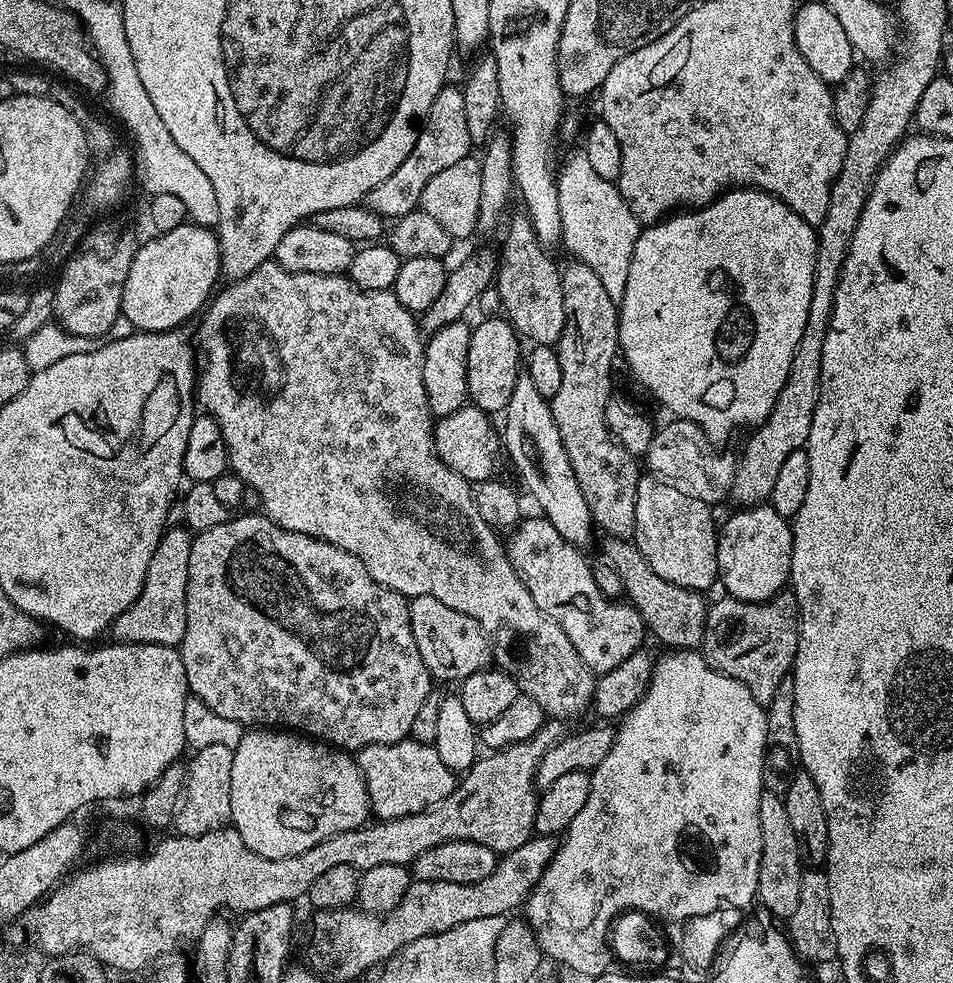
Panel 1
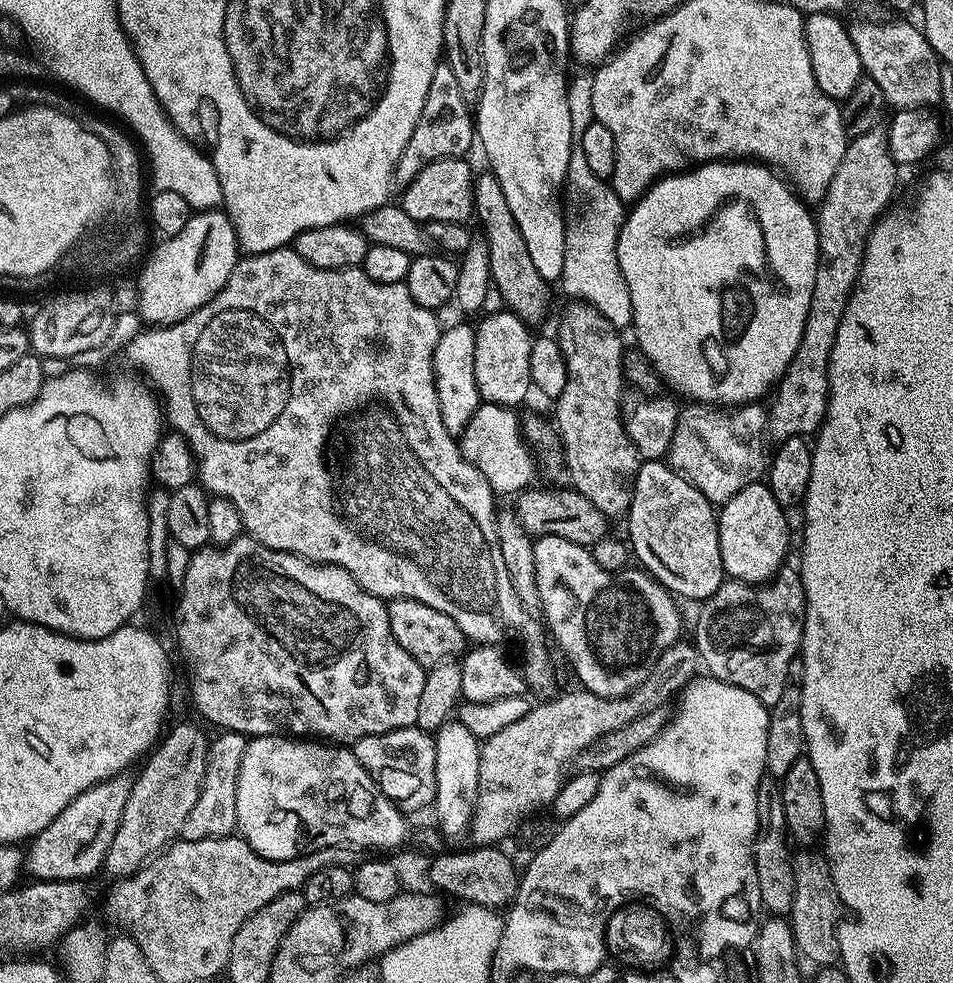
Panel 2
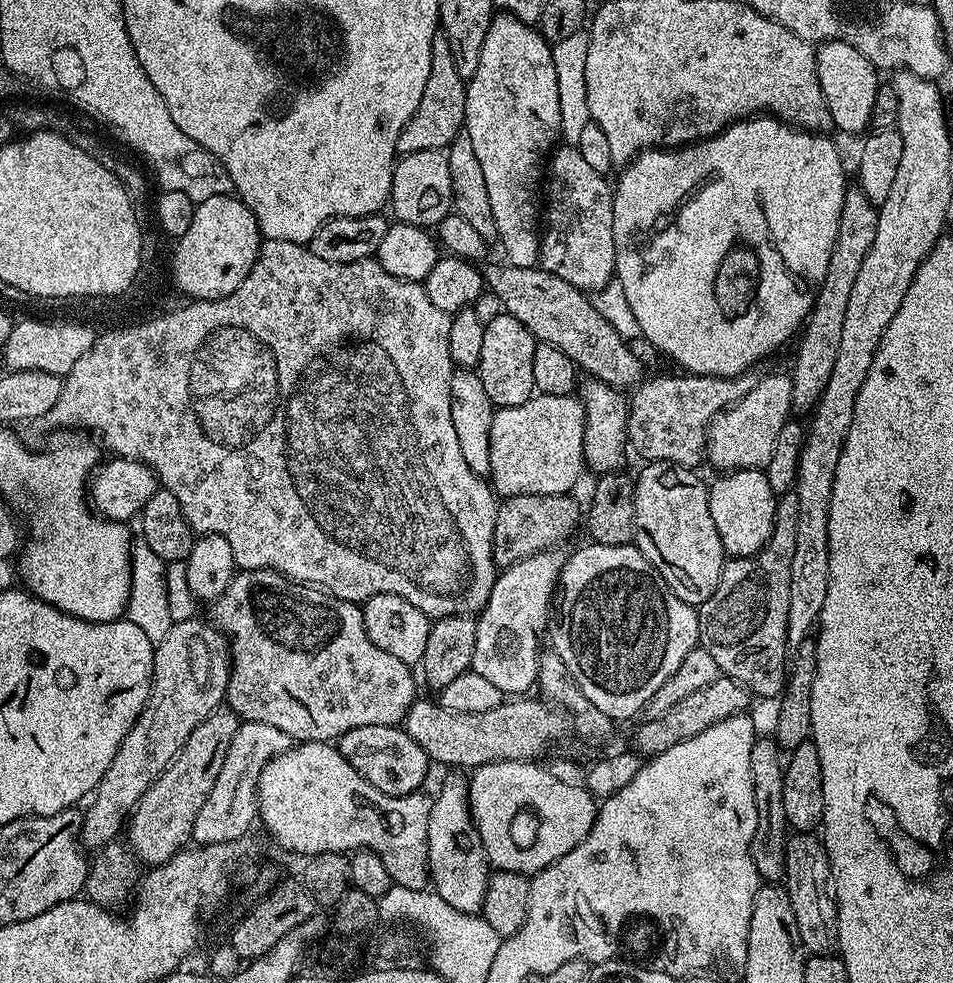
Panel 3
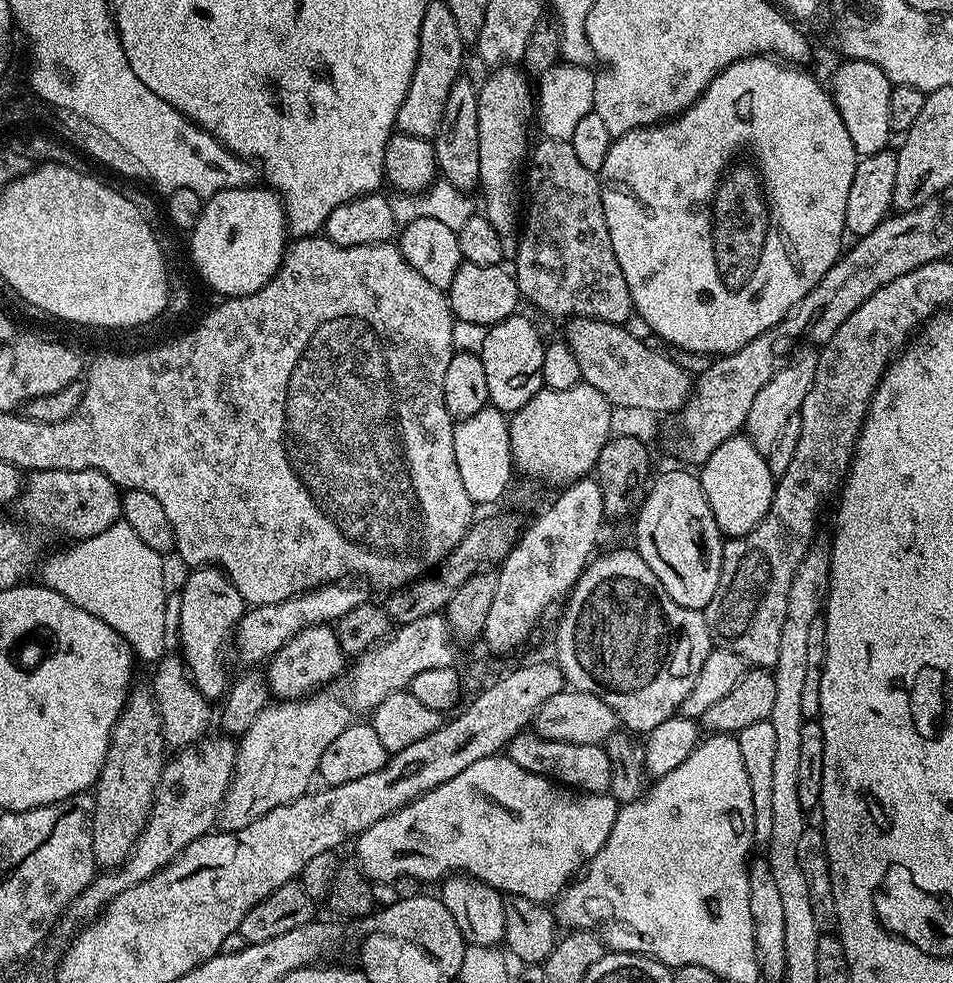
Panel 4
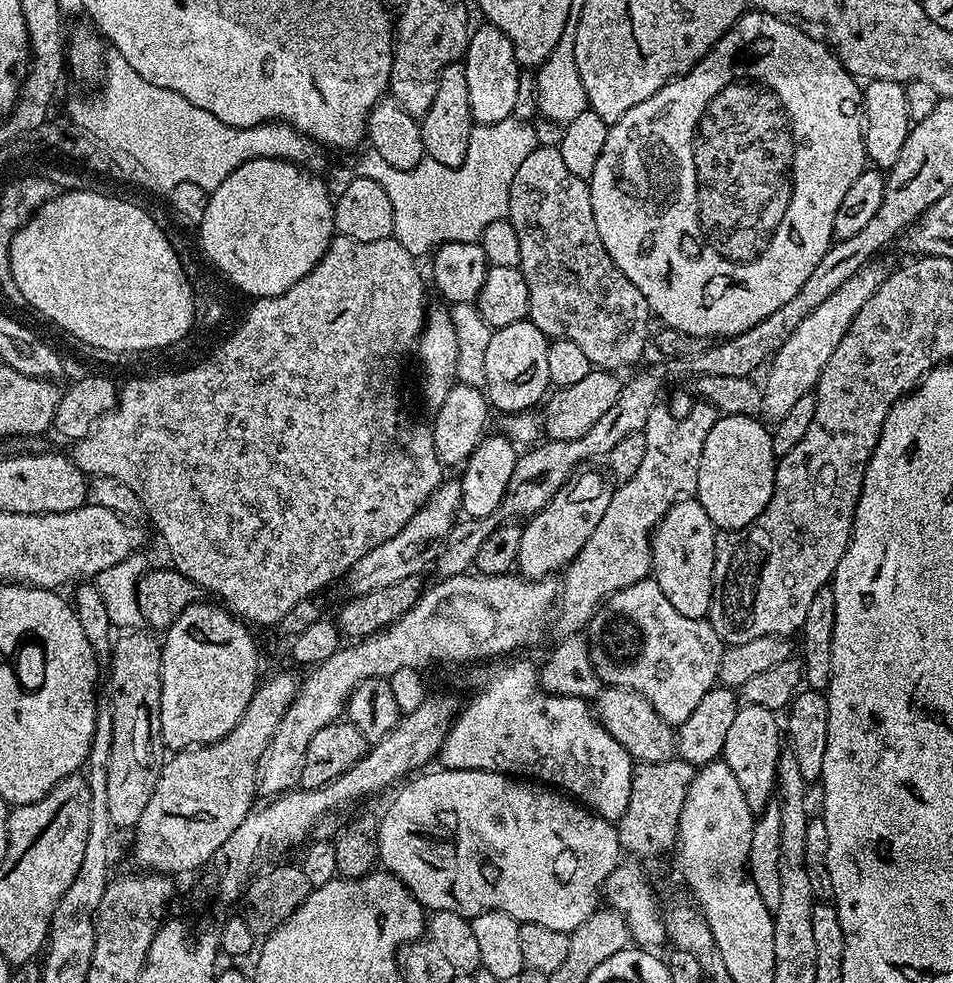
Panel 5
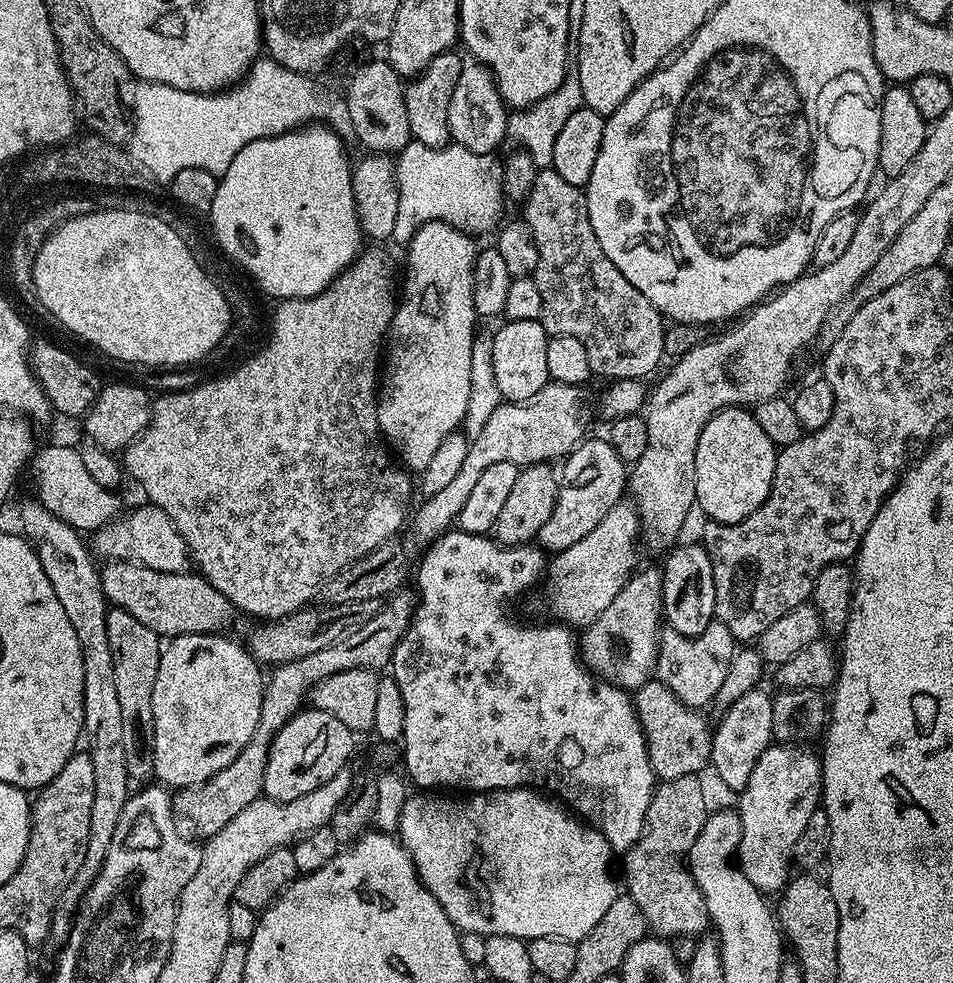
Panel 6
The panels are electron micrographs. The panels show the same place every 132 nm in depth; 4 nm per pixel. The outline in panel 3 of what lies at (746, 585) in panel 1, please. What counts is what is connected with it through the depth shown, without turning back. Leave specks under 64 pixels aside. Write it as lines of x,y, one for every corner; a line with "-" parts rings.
738,468
734,472
717,475
716,481
711,481
708,489
708,505
710,518
714,518
714,526
718,526
718,538
722,538
722,546
729,557
753,556
770,538
776,521
776,505
778,493
770,490
767,475
758,468

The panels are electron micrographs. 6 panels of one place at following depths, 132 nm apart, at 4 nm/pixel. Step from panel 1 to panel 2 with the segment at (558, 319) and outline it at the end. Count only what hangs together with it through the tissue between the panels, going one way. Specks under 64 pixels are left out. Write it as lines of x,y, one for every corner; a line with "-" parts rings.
490,170
475,177
472,185
472,207
475,219
480,219
480,228
484,245
488,247
488,257
490,258
490,274
492,283
498,290
502,290
507,311
513,312
517,320
523,320
529,326
535,326
540,319
548,312
548,288
549,281
538,274
534,267
534,262
530,259
530,254
526,251
526,242
522,239
522,232
518,230
518,222
514,222
514,214
510,214
510,206
506,202
506,197
502,195
502,186
498,186
498,178

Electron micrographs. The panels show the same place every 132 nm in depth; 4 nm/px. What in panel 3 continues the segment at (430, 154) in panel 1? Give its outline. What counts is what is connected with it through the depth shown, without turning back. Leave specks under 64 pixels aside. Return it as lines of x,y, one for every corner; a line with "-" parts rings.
437,34
432,43
432,57
430,58
430,78
426,78
426,90
422,90
422,102
418,102
418,110
406,122
402,134
398,134
396,143
397,153
417,152
418,150
444,150
454,142
456,136
461,135
466,114
466,81
458,74
454,67
454,58
450,54
450,42
443,34

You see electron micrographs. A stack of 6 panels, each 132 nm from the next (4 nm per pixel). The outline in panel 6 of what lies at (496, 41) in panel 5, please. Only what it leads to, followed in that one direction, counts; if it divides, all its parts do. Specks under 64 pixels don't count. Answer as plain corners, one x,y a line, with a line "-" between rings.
475,62
465,63
462,74
458,74
458,86
454,86
448,113
452,140
466,150
474,154
492,154
497,151
495,148
500,143
505,143
510,109
504,103
492,72
484,65

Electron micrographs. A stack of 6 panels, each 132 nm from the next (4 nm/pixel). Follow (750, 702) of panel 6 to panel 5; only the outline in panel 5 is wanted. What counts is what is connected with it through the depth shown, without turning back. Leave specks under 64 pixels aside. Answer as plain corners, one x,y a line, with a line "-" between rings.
744,704
738,714
734,714
734,722
726,734
723,762
730,766
738,787
742,789
742,798
746,798
746,806
750,806
754,814
767,810
777,791
776,771
782,751
782,724
776,719
777,713
766,710
766,706

